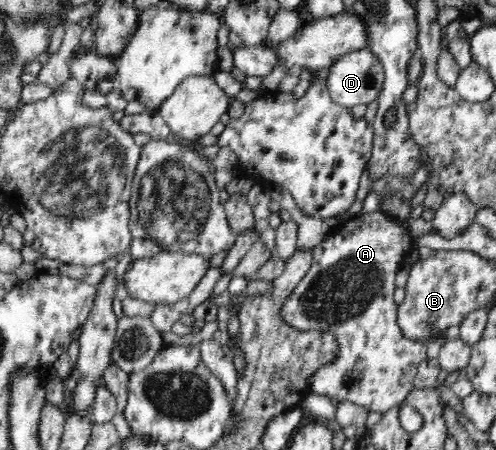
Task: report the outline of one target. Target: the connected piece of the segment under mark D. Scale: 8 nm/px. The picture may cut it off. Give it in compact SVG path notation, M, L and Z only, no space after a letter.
M367 46L342 55L330 68L326 80L331 100L342 107L352 109L358 105L370 105L377 101L384 88L385 72L380 59Z

